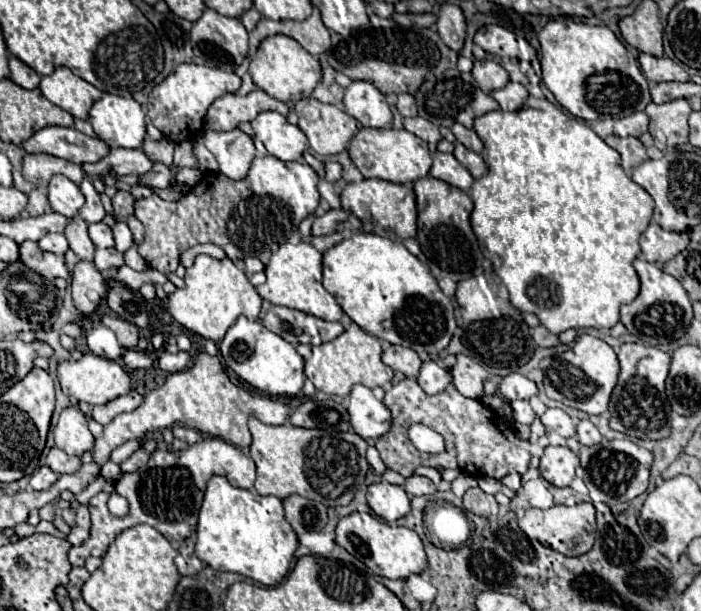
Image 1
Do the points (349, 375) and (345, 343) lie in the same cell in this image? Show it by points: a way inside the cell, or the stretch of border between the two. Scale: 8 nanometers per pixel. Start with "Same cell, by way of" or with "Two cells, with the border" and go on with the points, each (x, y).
Same cell, by way of (355, 359)

